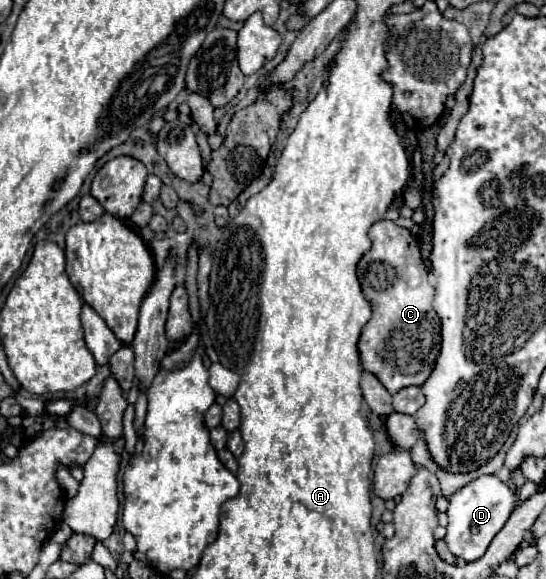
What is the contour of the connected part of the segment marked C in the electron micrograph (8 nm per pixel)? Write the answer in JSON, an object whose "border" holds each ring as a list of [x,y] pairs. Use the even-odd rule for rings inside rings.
{"border":[[[384,219],[374,223],[368,235],[372,239],[372,249],[358,263],[358,279],[364,289],[362,291],[364,297],[372,303],[374,313],[370,321],[364,325],[360,335],[360,343],[358,343],[360,363],[364,371],[376,375],[390,393],[396,393],[410,385],[422,387],[440,355],[440,317],[432,307],[434,287],[428,285],[428,269],[422,261],[418,241],[412,237],[408,229],[398,227],[394,221]]]}

